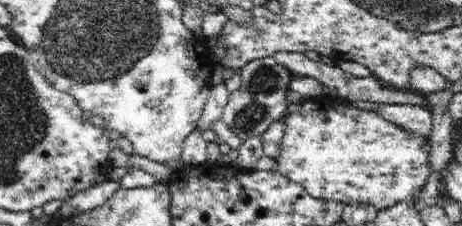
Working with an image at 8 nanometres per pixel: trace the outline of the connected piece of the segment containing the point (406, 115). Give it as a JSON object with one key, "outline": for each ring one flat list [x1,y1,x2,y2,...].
{"outline":[[375,104,377,113,387,121,423,137,430,137,433,116,428,107,411,104]]}

